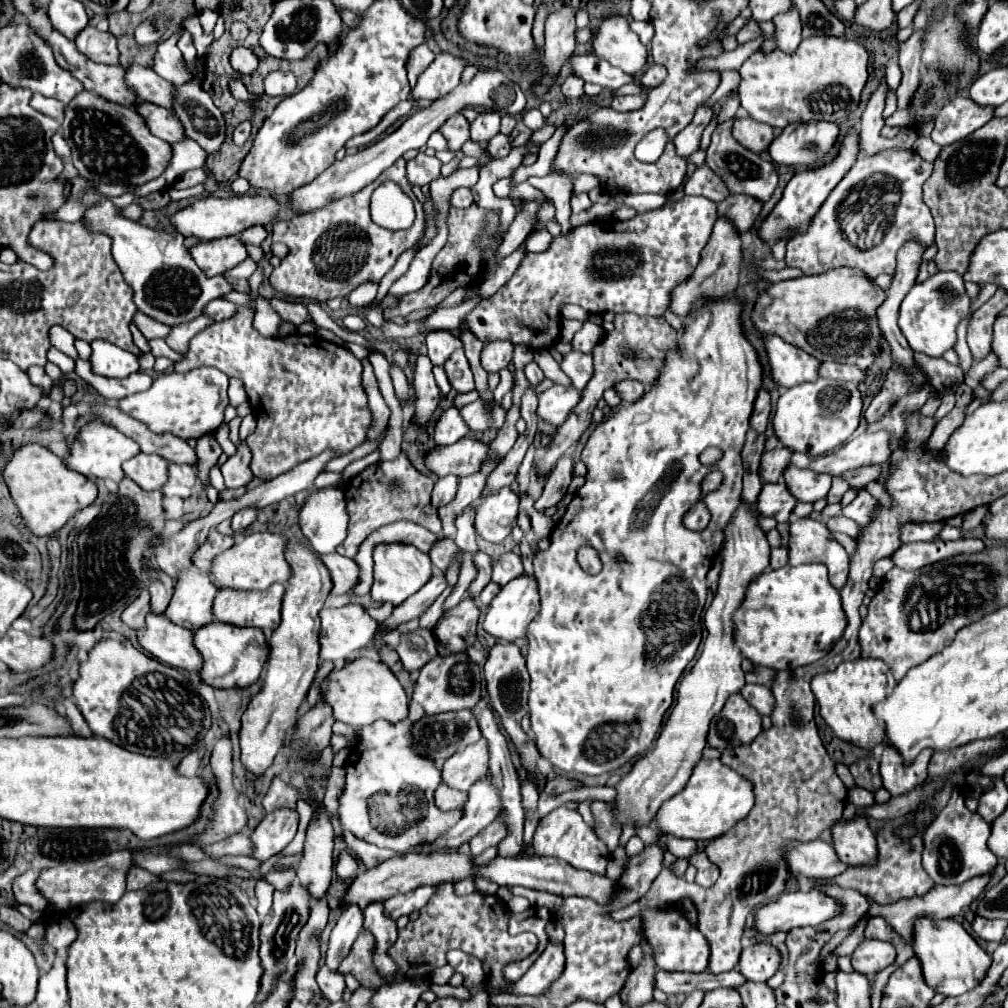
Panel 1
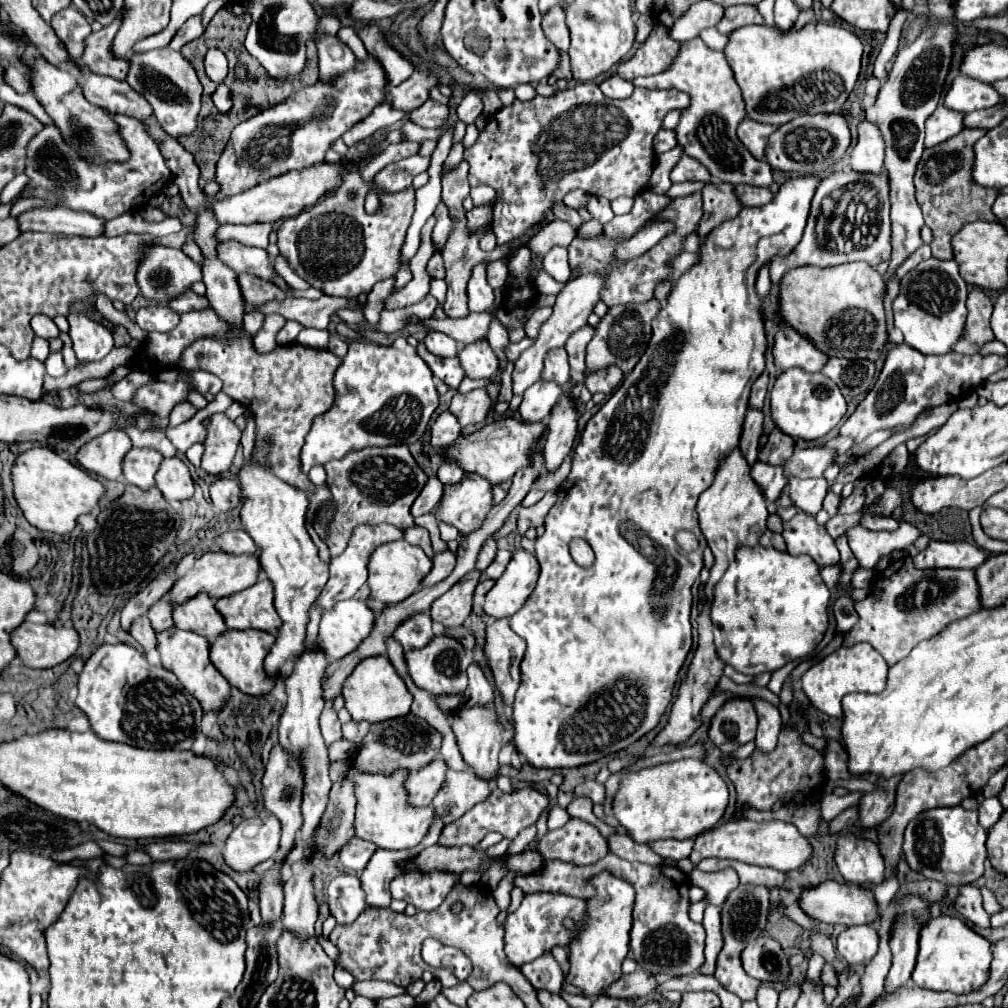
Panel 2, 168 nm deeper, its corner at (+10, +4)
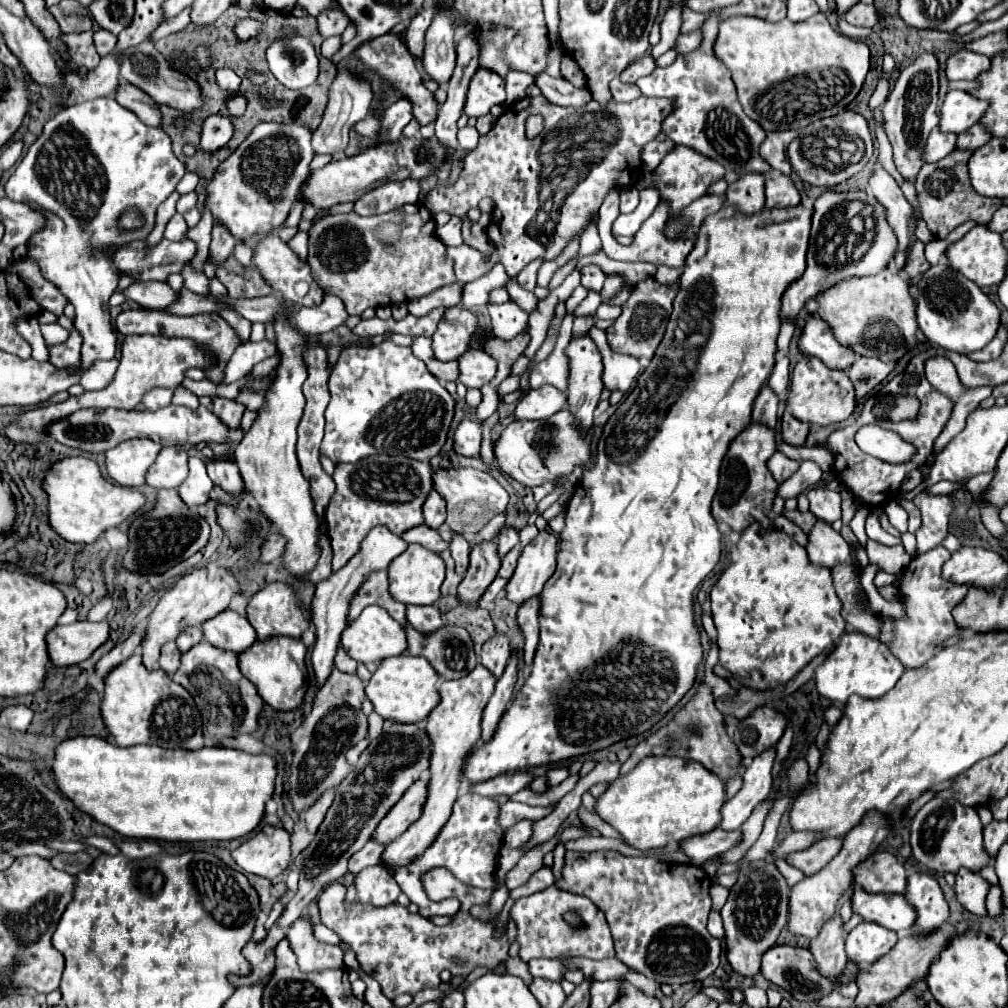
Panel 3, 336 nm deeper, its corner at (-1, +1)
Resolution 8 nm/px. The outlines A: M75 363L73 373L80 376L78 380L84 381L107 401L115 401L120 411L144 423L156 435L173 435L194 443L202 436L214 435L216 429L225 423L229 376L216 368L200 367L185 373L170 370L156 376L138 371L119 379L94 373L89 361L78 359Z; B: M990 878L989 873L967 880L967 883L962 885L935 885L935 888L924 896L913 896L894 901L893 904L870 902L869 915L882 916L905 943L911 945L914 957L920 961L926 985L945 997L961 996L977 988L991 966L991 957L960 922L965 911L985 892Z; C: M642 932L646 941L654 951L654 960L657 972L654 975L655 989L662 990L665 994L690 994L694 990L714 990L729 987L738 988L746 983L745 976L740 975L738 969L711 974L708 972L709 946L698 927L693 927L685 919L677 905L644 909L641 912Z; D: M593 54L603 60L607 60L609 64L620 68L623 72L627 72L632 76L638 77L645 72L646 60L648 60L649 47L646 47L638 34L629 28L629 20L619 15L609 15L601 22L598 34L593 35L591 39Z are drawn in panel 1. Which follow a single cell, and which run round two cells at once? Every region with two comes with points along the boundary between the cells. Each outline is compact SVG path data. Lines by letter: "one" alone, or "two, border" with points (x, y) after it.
A: two, border (154, 376), (146, 389), (125, 395), (116, 402)
B: two, border (959, 918), (934, 919), (931, 916), (920, 916), (912, 925), (911, 944)
C: two, border (657, 969), (685, 972), (696, 972), (706, 969)
D: one

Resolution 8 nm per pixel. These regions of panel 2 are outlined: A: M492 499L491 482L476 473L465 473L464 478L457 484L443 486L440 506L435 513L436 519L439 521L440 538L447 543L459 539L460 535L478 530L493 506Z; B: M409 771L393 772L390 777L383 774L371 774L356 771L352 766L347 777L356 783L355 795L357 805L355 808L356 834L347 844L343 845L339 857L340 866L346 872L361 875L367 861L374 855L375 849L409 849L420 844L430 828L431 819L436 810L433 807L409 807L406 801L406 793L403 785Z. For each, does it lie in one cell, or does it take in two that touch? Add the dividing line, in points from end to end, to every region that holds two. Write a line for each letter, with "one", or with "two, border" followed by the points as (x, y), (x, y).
A: two, border (439, 522), (445, 521), (453, 525), (460, 534)
B: two, border (355, 834), (363, 839), (368, 839), (377, 847)

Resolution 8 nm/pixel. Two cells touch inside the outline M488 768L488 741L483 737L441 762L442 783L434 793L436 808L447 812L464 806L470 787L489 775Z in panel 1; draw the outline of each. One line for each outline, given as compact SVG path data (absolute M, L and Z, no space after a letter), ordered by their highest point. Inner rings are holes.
M486 738L468 745L441 762L441 779L445 784L469 792L470 787L484 775L489 775L489 748Z
M443 781L435 791L434 801L436 808L443 812L458 809L464 806L468 800L467 793L460 792L460 790L448 786L448 784L445 784Z

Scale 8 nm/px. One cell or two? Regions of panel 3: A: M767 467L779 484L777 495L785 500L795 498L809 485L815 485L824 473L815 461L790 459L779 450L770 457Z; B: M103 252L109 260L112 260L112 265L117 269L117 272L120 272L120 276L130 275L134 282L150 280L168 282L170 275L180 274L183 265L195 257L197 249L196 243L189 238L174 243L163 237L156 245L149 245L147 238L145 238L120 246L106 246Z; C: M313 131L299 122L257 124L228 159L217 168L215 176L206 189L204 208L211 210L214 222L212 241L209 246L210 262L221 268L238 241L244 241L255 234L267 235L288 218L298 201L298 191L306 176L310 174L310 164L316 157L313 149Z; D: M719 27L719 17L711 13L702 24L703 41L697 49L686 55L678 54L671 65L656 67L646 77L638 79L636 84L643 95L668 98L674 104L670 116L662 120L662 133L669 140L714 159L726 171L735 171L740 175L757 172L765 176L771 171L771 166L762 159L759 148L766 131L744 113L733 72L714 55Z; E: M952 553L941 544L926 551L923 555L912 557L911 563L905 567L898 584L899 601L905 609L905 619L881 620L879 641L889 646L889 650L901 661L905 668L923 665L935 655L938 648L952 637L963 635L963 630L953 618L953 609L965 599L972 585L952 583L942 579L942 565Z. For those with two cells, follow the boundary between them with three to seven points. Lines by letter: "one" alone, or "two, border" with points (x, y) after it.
A: two, border (800, 461), (794, 472), (779, 484)
B: one
C: two, border (214, 222), (220, 222), (238, 240)
D: one
E: one

